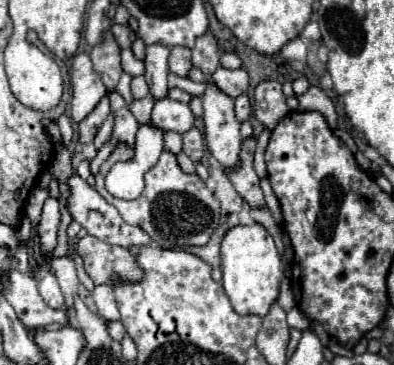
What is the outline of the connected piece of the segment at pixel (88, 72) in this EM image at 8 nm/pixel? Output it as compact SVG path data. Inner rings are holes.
M78 53L72 59L71 85L71 118L78 123L106 95L106 87L104 87L100 75L96 75L88 53Z

